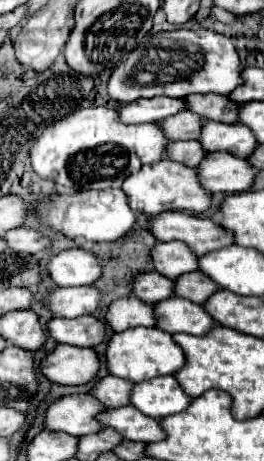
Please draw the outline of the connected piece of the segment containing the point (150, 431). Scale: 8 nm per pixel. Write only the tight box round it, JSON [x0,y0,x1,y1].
[97,406,165,444]

